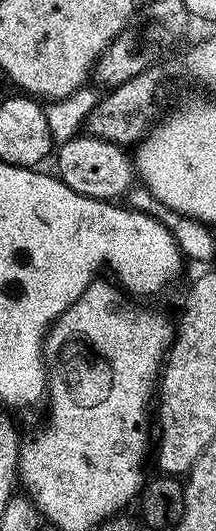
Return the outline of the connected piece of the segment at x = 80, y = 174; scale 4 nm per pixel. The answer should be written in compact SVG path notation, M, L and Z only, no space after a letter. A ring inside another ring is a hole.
M76 135L59 145L55 153L56 176L61 178L64 185L71 187L71 191L79 195L87 195L100 201L124 198L135 181L135 165L130 154L128 157L125 154L128 152L115 142L104 141L94 135L83 136Z

